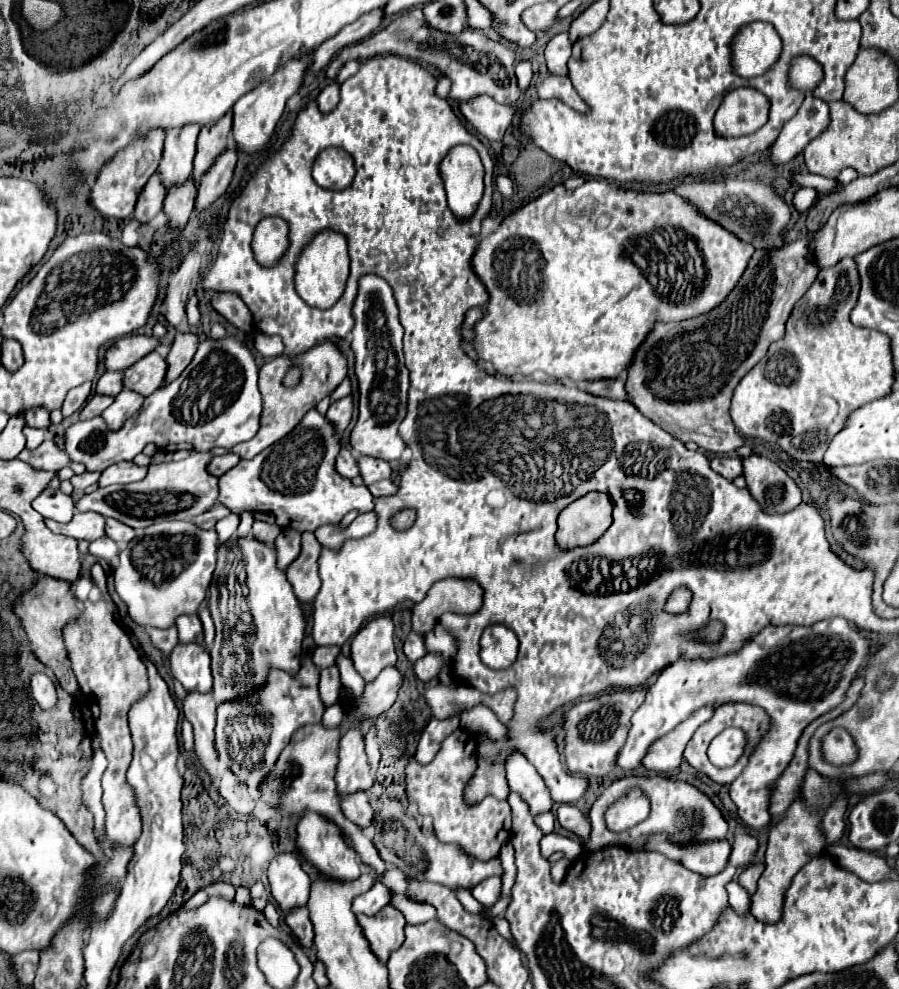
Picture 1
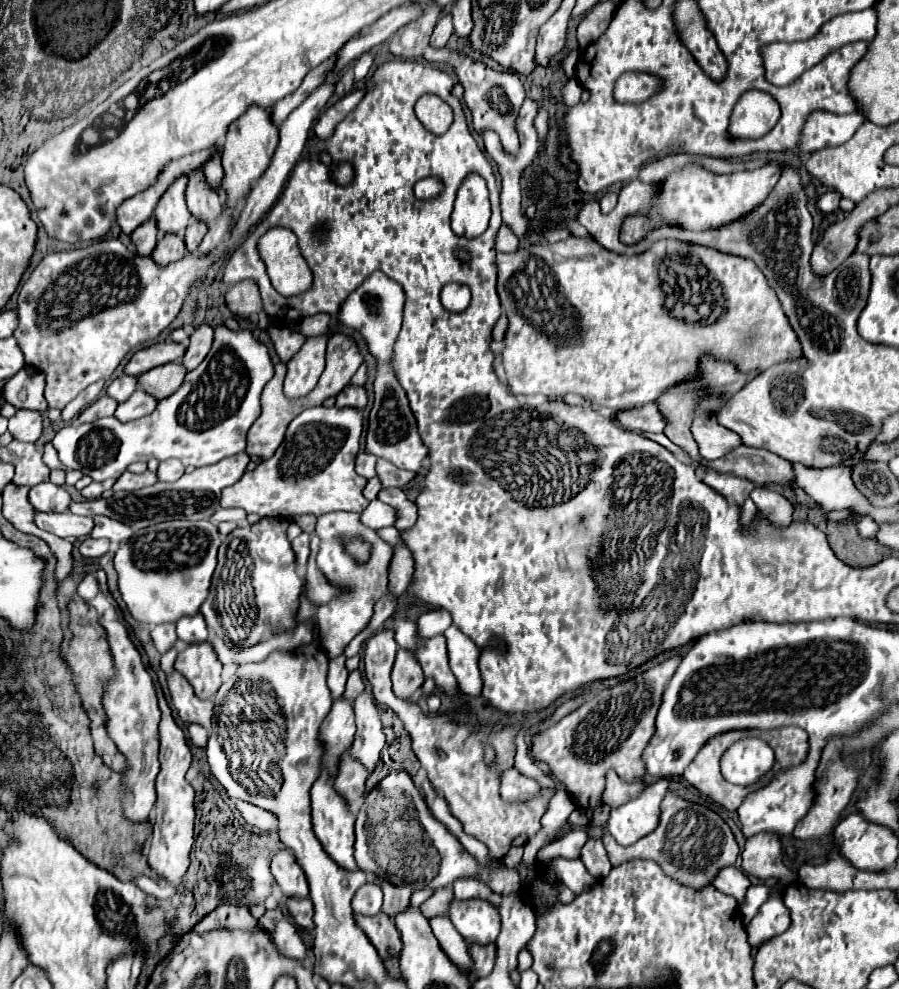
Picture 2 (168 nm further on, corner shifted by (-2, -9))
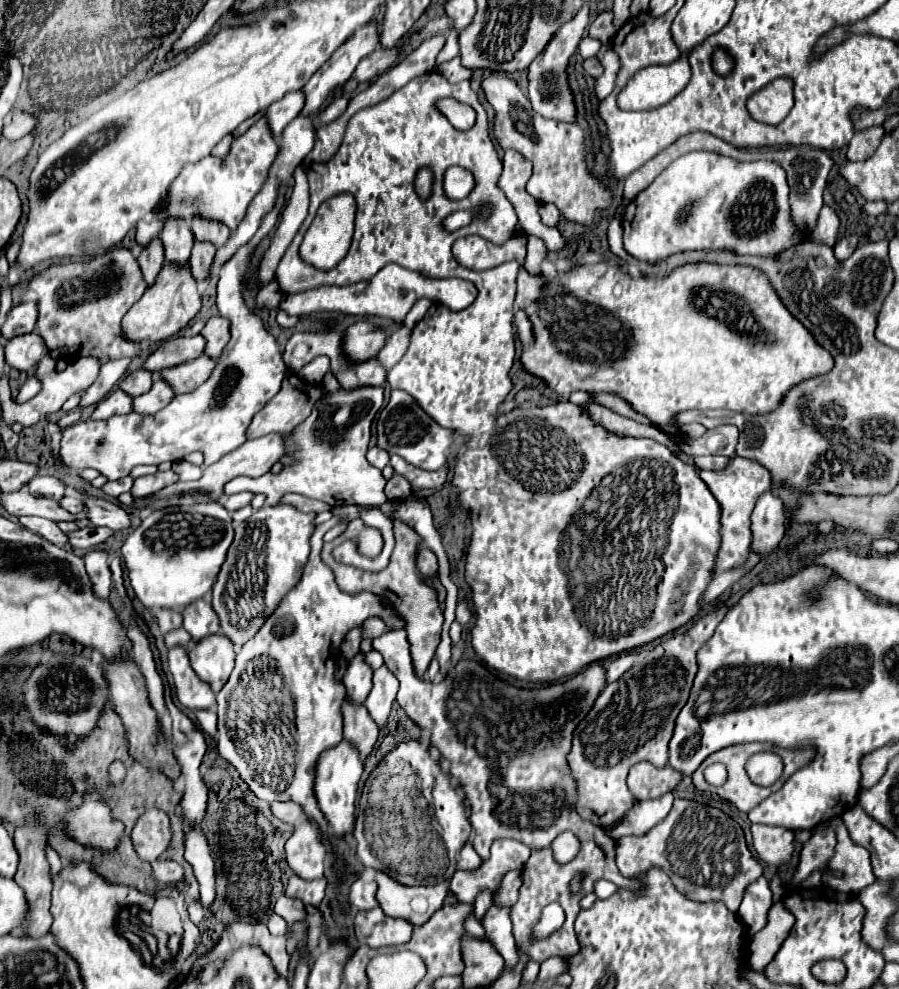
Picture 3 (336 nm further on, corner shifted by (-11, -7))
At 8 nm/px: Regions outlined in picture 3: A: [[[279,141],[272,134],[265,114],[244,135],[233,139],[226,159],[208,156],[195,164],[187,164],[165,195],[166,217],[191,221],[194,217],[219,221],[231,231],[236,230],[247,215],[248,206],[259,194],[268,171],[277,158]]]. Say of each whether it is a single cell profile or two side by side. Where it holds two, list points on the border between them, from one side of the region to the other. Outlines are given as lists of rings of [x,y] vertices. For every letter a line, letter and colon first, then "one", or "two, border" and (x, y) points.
A: one

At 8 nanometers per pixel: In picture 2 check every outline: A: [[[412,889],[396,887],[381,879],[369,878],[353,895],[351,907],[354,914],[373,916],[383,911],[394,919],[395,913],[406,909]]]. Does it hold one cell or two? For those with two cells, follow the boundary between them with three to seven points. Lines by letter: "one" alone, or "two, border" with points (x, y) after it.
A: two, border (375, 879), (382, 889), (382, 910)

